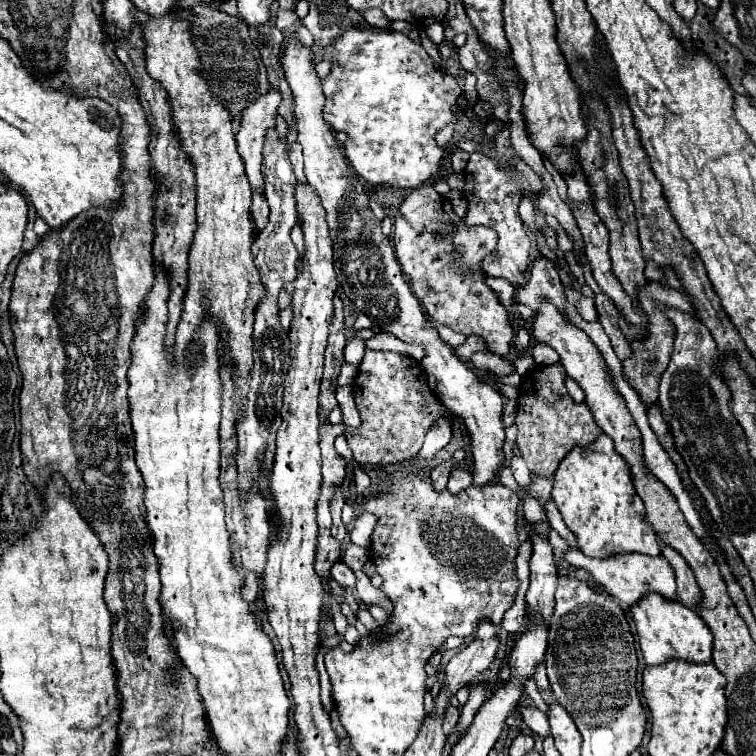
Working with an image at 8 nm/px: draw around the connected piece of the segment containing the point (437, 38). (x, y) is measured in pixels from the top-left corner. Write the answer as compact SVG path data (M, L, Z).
M435 22L431 26L425 29L426 35L437 45L441 44L445 37L444 37L444 30L445 28L439 22Z

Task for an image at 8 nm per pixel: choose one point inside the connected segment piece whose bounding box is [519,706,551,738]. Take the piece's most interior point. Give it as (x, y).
(536, 720)

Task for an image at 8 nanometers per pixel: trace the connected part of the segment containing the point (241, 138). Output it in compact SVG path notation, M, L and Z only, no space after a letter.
M269 88L267 94L259 96L241 114L241 126L237 132L237 146L245 162L245 172L255 190L263 192L263 138L267 128L275 128L275 112L281 102L281 92Z

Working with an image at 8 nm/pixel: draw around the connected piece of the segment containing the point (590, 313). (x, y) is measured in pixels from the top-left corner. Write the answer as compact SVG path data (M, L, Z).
M583 296L583 298L577 302L577 312L579 312L581 318L587 320L587 322L595 322L595 320L597 320L597 310L595 310L593 298L585 298L585 296Z

